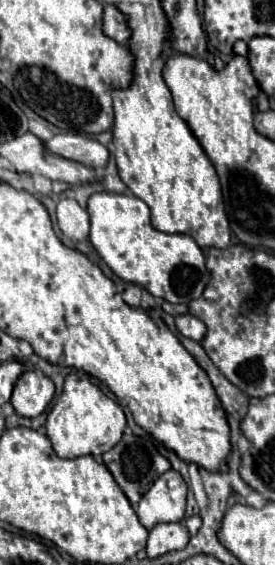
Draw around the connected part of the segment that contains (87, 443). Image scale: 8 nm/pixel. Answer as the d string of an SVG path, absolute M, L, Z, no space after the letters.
M75 373L67 375L63 395L51 407L45 423L47 437L53 443L55 453L63 459L73 459L81 455L101 457L101 453L107 453L109 449L113 449L113 445L117 445L125 431L125 425L127 421L123 409L89 379Z

